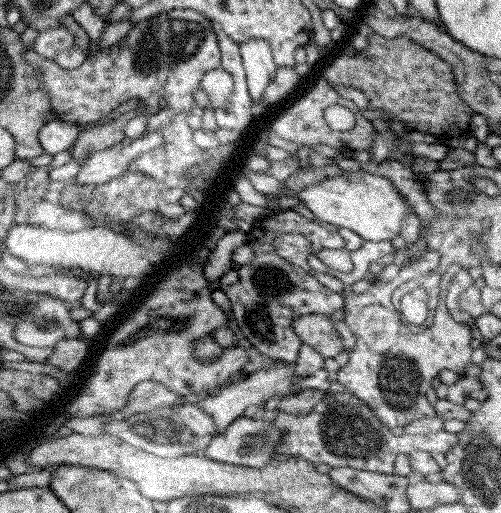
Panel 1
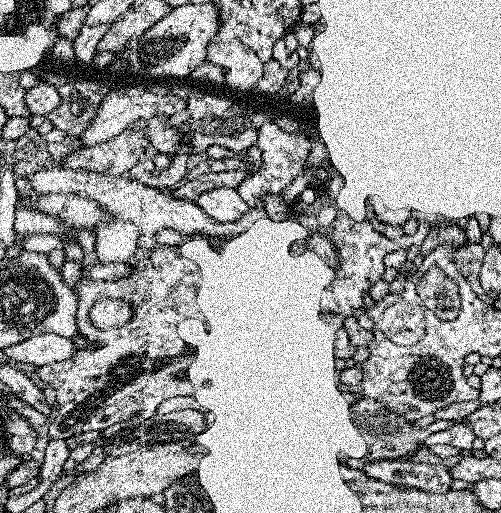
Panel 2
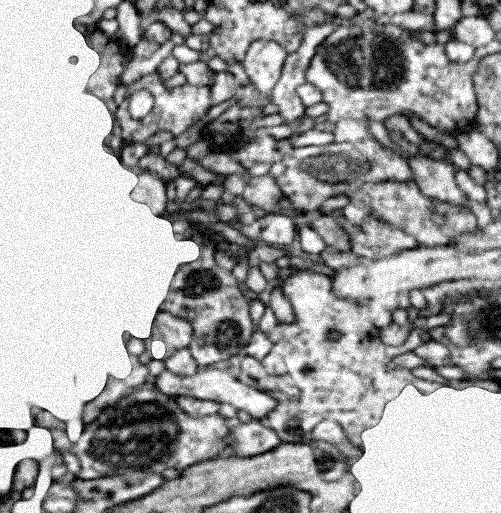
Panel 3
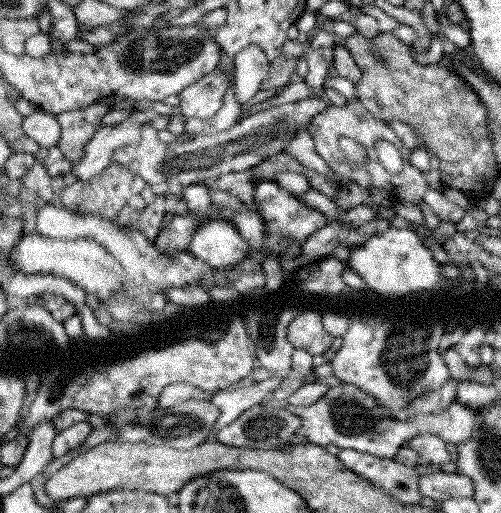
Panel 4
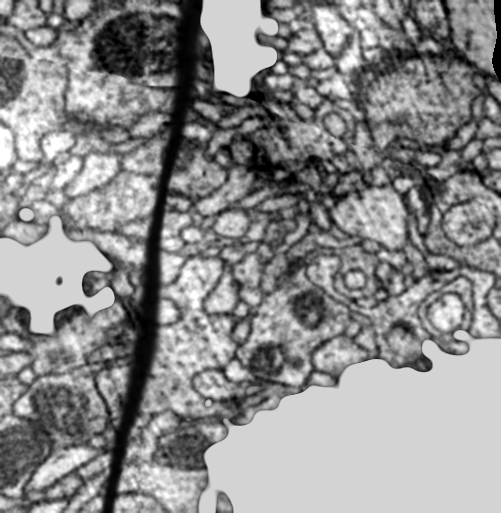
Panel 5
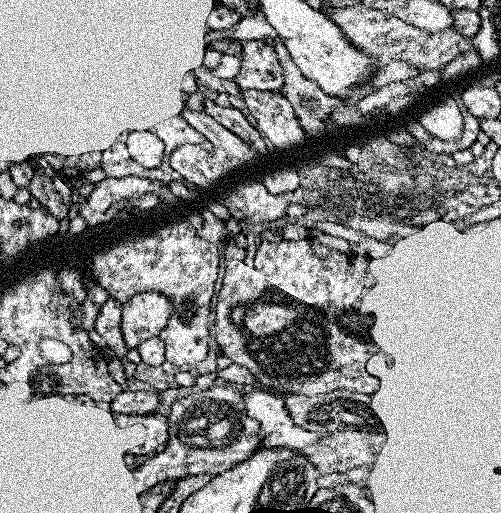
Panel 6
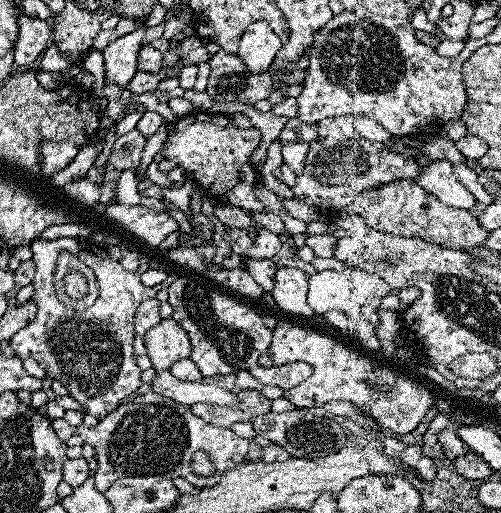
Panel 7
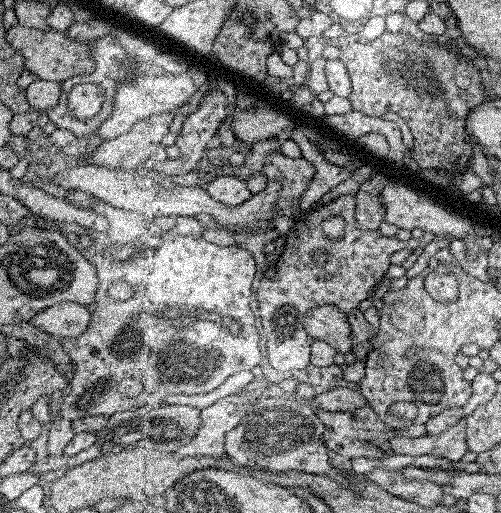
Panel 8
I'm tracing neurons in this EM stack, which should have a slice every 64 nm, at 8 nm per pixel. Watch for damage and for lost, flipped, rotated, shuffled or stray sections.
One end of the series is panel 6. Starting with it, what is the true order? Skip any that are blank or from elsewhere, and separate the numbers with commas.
6, 8, 2, 4, 1, 3, 5, 7

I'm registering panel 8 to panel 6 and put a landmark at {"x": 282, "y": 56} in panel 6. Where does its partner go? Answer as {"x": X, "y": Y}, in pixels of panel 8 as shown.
{"x": 224, "y": 43}

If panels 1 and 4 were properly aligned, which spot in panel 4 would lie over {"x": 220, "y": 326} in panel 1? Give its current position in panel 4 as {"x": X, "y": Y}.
{"x": 238, "y": 343}

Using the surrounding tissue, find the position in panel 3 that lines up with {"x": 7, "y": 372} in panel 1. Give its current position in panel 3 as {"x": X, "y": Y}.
{"x": 497, "y": 379}

